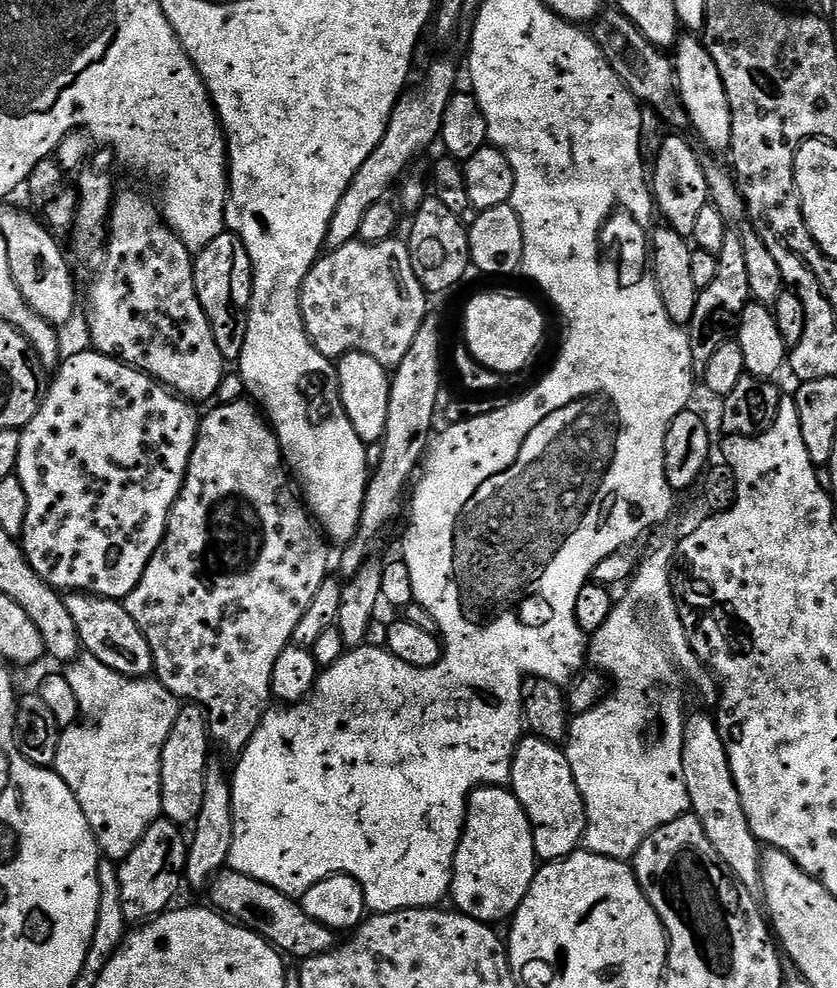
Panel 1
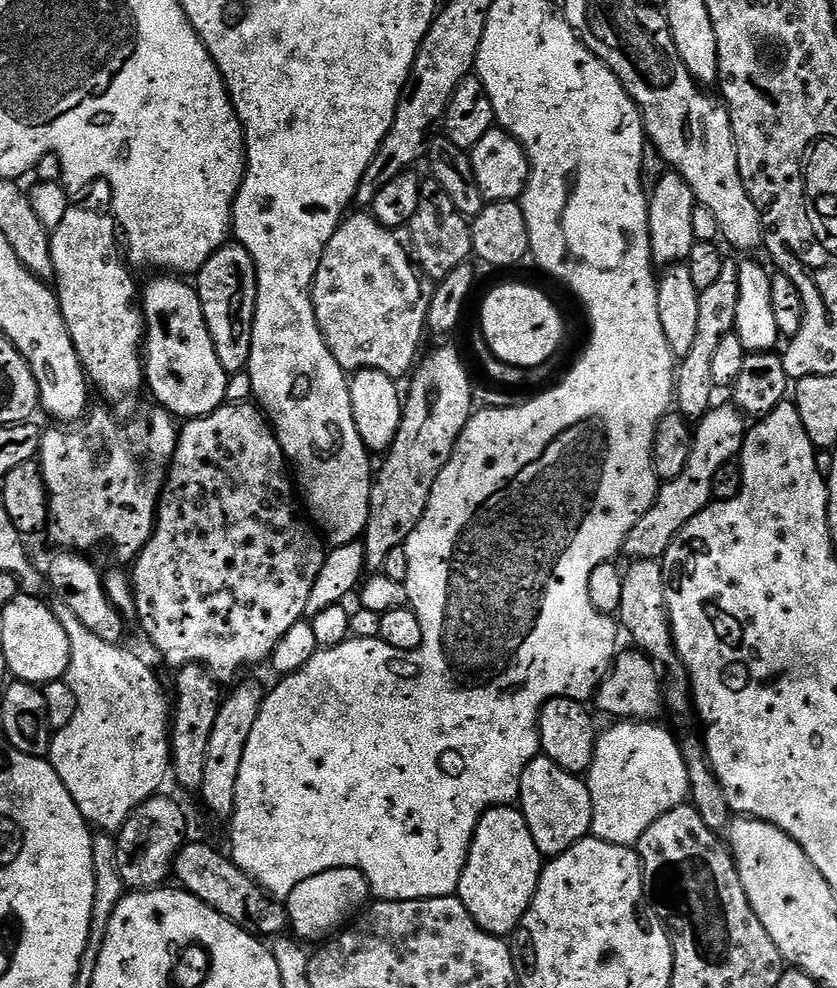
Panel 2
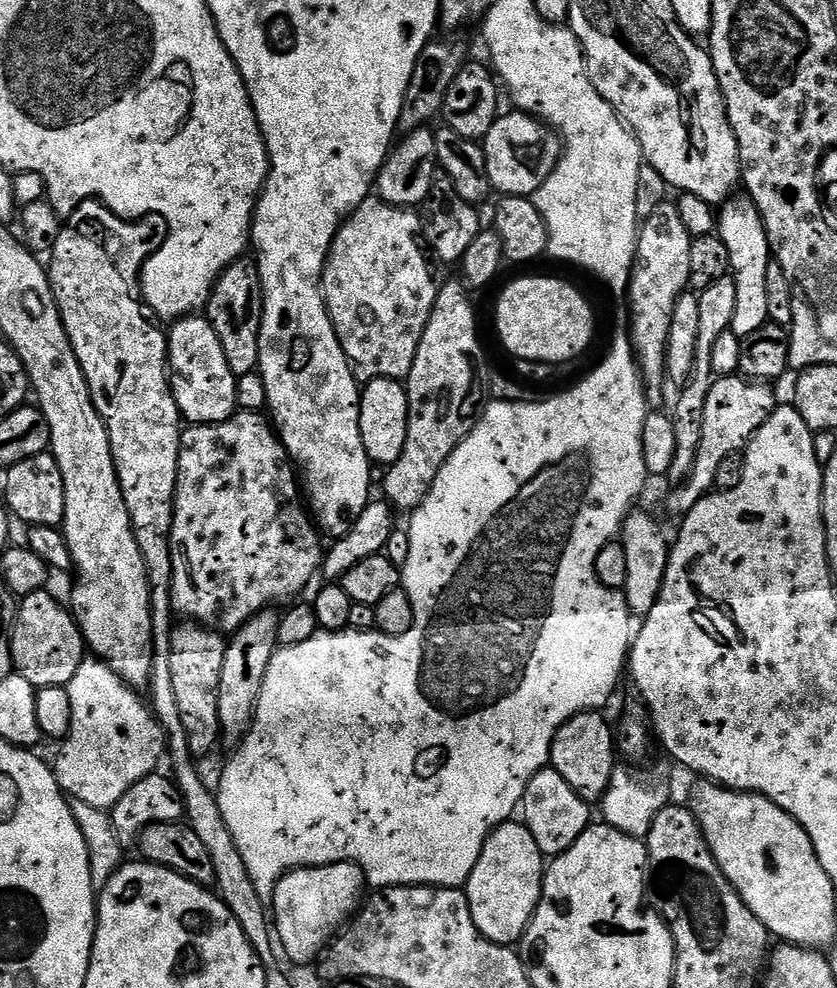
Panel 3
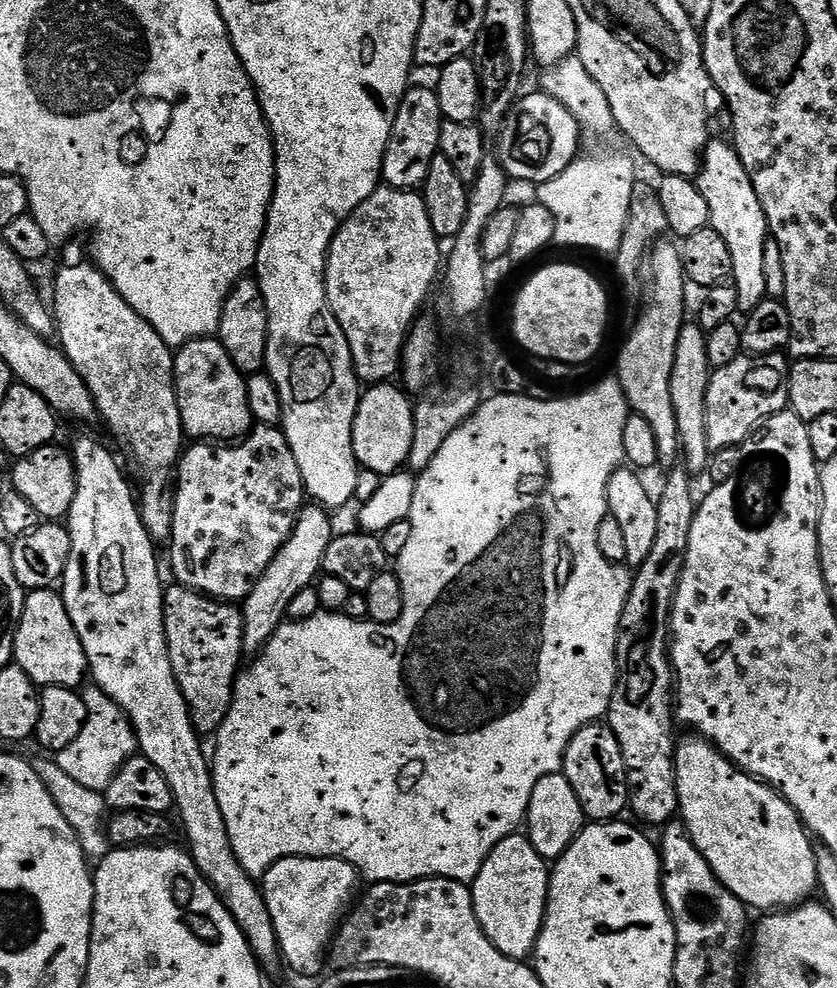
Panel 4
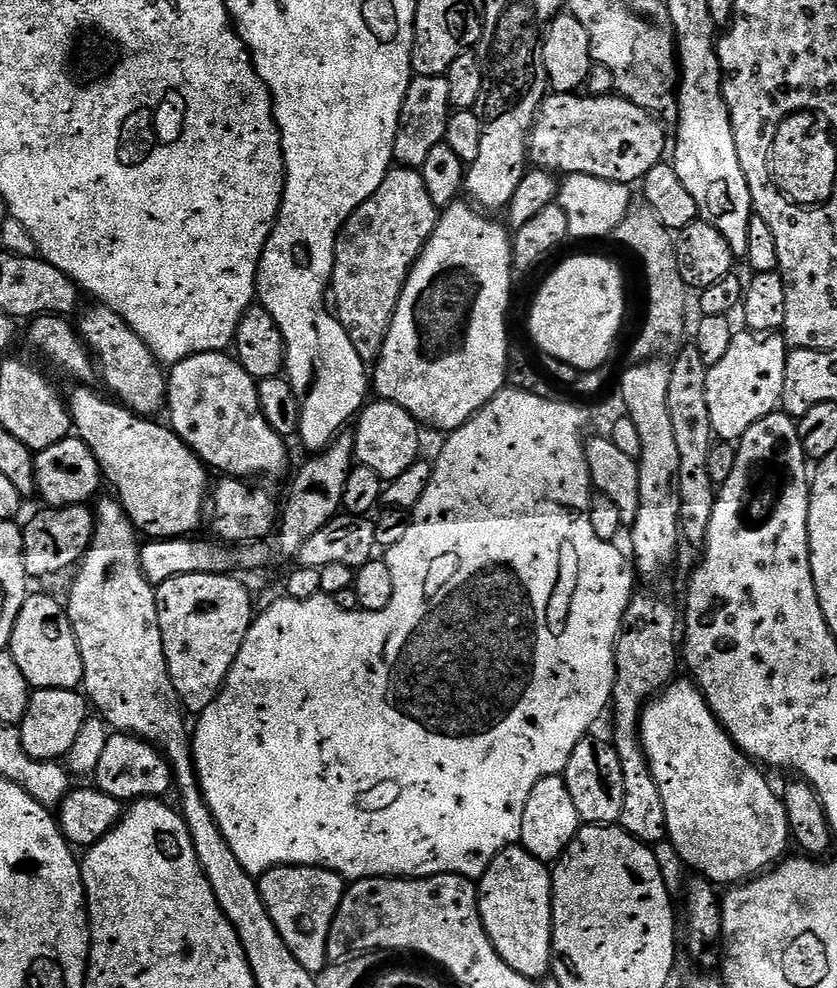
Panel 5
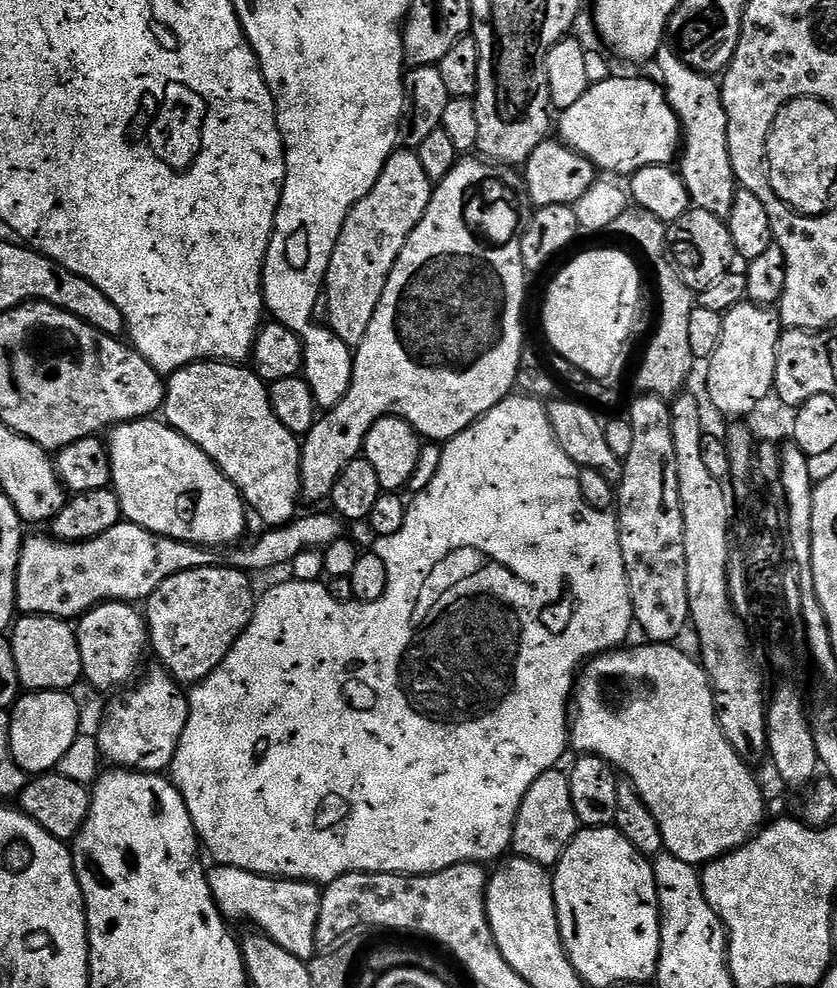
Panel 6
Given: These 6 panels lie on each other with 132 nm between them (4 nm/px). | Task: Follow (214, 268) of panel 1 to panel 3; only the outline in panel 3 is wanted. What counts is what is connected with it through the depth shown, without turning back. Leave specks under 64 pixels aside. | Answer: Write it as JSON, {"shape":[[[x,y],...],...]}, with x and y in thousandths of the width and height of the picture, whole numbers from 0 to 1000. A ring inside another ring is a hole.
{"shape":[[[300,262],[281,263],[271,273],[258,282],[253,290],[253,299],[249,302],[246,319],[256,330],[256,338],[260,338],[260,346],[265,346],[265,358],[270,358],[270,366],[281,381],[293,381],[307,376],[311,370],[311,323],[315,317],[315,299],[311,288],[311,278]]]}

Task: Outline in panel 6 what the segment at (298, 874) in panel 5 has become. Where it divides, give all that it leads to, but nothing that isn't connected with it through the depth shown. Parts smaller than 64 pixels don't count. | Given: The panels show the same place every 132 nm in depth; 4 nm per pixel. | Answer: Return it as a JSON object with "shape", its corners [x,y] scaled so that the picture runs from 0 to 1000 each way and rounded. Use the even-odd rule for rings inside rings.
{"shape":[[[258,874],[247,880],[249,896],[253,907],[258,910],[258,916],[263,918],[263,926],[277,931],[297,931],[302,940],[309,941],[314,946],[321,947],[337,962],[346,962],[358,972],[368,974],[379,967],[378,938],[382,928],[382,904],[384,900],[366,891],[336,891],[323,887],[309,887],[307,883],[295,883],[288,879],[281,879],[274,874]]]}

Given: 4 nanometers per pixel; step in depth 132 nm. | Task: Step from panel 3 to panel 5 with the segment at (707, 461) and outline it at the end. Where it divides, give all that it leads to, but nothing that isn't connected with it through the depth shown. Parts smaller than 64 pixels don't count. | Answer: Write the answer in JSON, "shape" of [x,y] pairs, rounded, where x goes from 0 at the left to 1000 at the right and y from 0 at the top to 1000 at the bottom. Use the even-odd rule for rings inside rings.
{"shape":[[[884,334],[876,339],[872,354],[853,371],[847,372],[843,383],[843,411],[848,411],[848,431],[861,446],[883,447],[910,423],[933,412],[934,391],[939,379],[943,351],[935,339],[908,339]]]}

